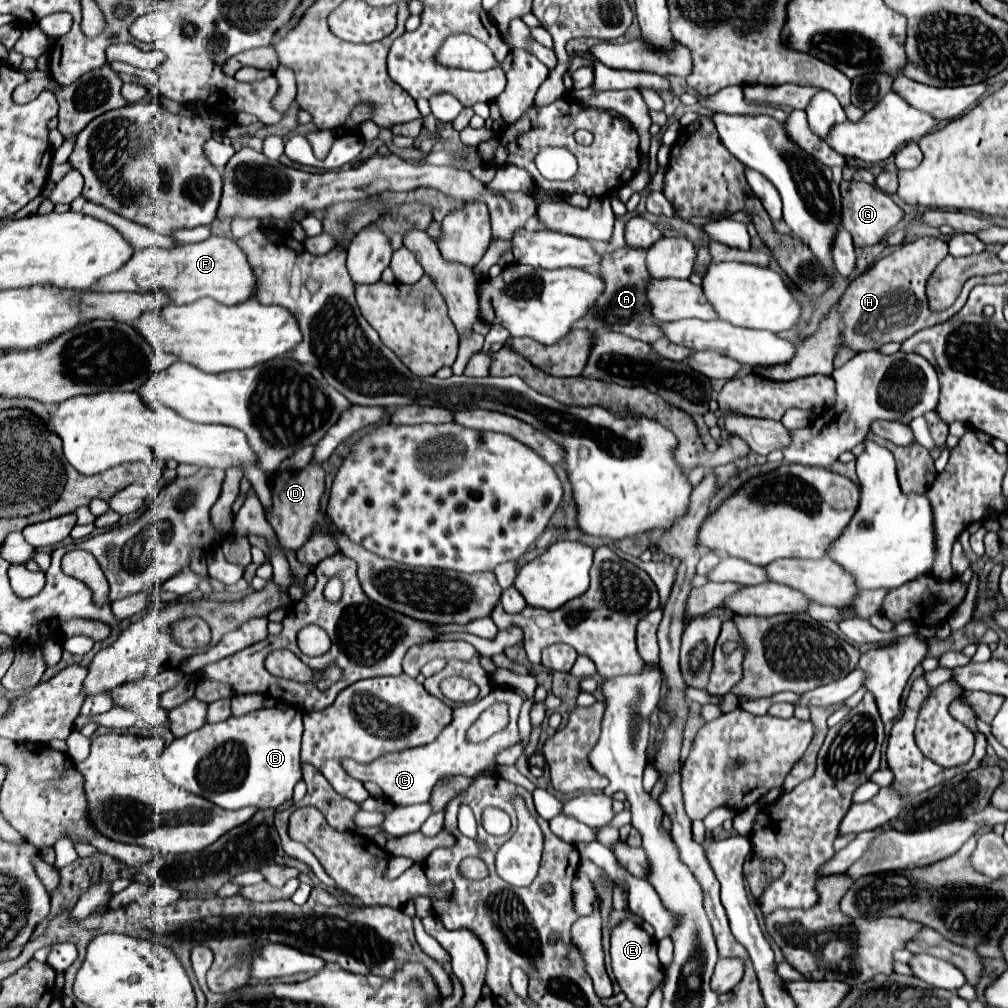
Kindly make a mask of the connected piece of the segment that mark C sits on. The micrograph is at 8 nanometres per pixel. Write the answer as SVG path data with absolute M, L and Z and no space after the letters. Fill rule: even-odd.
M493 687L491 693L475 703L467 703L461 705L453 711L453 723L449 723L449 727L445 727L445 731L429 745L421 745L415 749L405 749L405 751L397 751L397 753L387 753L377 757L371 763L357 763L353 759L343 759L341 765L345 769L345 773L349 777L355 777L359 781L373 781L381 787L381 791L385 793L385 797L393 803L393 805L417 805L417 803L427 803L431 797L431 791L435 787L435 783L441 779L441 775L451 773L451 775L475 775L479 771L483 771L485 767L493 765L493 755L497 751L503 751L505 747L511 747L519 741L519 731L517 731L517 717L521 711L521 705L525 701L525 695L517 693L515 689L509 687ZM493 703L507 703L509 707L509 723L503 731L491 735L489 739L481 741L481 743L471 743L467 739L467 731L469 727L475 723L475 717L479 717L487 707L491 707Z

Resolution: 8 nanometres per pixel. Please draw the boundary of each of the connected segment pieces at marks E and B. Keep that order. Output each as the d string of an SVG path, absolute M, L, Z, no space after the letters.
M629 919L615 925L611 933L611 967L621 991L631 1003L635 1003L635 1007L645 1007L653 987L657 987L657 983L663 979L663 965L657 957L655 939L649 937L637 923Z
M277 707L257 709L239 717L229 717L221 723L207 723L201 731L193 731L185 737L175 739L161 755L159 765L163 775L177 787L185 787L195 795L203 795L211 803L223 809L241 809L247 805L267 809L279 807L283 801L293 797L293 787L301 779L301 735L303 735L303 713L295 707L281 711Z

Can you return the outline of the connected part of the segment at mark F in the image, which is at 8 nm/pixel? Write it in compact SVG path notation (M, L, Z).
M209 237L201 243L179 245L173 249L147 247L135 251L133 259L121 267L121 271L107 275L97 283L99 291L155 291L163 289L173 295L177 305L193 303L201 297L211 297L223 305L245 303L257 293L257 275L247 261L247 255L241 251L235 239L227 237Z

